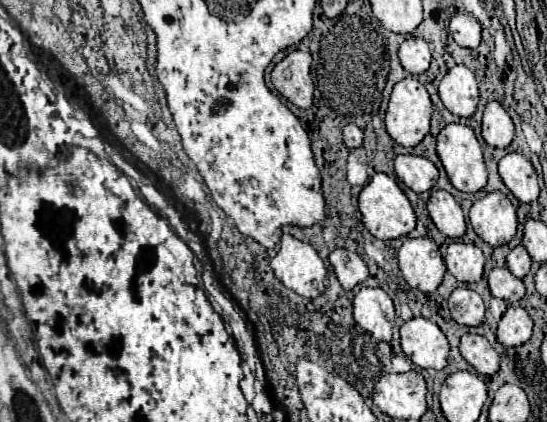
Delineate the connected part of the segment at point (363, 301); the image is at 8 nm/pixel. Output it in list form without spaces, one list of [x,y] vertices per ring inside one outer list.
[[[362,287],[352,301],[356,323],[378,341],[392,339],[394,305],[386,291]]]

